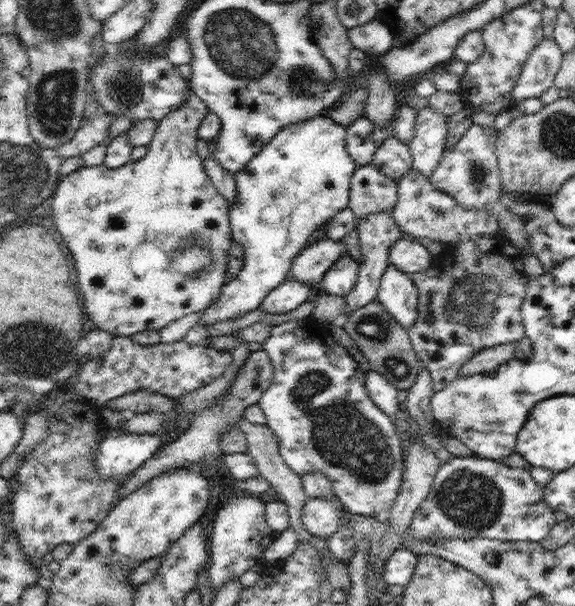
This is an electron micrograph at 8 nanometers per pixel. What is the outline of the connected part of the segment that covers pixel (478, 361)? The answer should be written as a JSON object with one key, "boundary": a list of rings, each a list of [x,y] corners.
{"boundary":[[[516,343],[500,344],[495,348],[483,349],[479,354],[468,360],[458,371],[457,376],[472,376],[493,371],[503,363],[515,361]]]}

